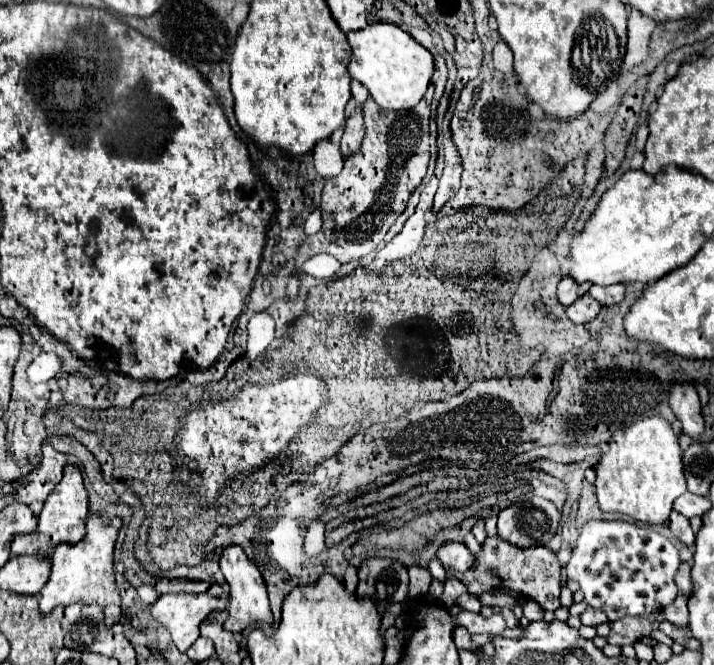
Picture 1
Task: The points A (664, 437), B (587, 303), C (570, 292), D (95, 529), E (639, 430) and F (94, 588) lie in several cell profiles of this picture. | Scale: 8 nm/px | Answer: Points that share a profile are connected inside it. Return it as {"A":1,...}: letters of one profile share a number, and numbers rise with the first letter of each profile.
{"A":1,"B":2,"C":3,"D":4,"E":1,"F":4}

